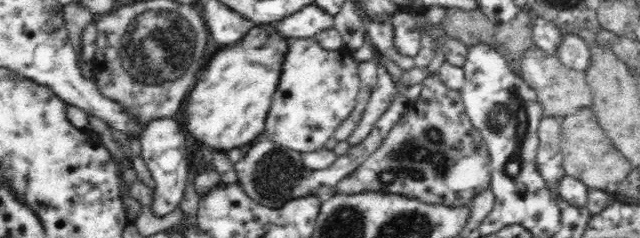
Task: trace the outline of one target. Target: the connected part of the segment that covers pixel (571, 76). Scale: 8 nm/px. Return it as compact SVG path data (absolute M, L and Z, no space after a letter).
M535 46L533 49L525 50L520 57L521 76L536 92L545 116L564 117L572 114L576 109L588 107L592 103L592 92L589 92L585 75L565 66L557 56L549 55L543 49Z

